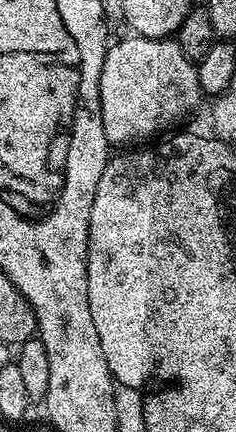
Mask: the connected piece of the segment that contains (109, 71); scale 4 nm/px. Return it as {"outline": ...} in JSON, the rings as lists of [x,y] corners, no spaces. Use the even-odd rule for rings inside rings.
{"outline":[[[133,34],[127,35],[127,40],[118,40],[109,45],[106,50],[106,57],[102,63],[102,73],[100,74],[100,110],[102,111],[102,121],[104,122],[104,134],[108,138],[108,142],[112,146],[118,144],[126,144],[122,146],[130,146],[135,142],[142,142],[145,136],[150,136],[153,132],[158,132],[161,128],[166,128],[169,124],[174,124],[177,120],[182,120],[194,107],[197,106],[201,100],[204,100],[204,93],[200,82],[198,81],[198,69],[195,61],[189,60],[184,54],[184,50],[180,50],[177,39],[167,38],[161,40],[160,38],[144,38],[143,36],[135,36]]]}

